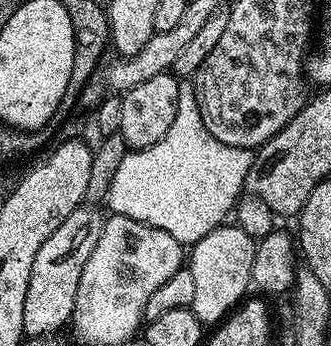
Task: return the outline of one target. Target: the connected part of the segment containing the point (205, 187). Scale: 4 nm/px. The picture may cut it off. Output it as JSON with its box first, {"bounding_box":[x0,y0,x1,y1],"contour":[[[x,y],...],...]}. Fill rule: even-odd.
{"bounding_box":[105,80,252,248],"contour":[[[187,80],[180,85],[177,116],[173,116],[173,125],[169,132],[165,132],[165,136],[161,136],[157,144],[144,150],[130,151],[124,156],[113,176],[113,184],[109,184],[105,206],[111,209],[112,215],[120,214],[129,220],[137,220],[169,232],[173,240],[190,248],[197,240],[209,236],[209,232],[224,225],[232,217],[235,203],[244,193],[252,157],[252,151],[221,144],[217,136],[210,134],[205,128],[205,120],[201,120],[201,108],[195,99],[194,81]]]}

